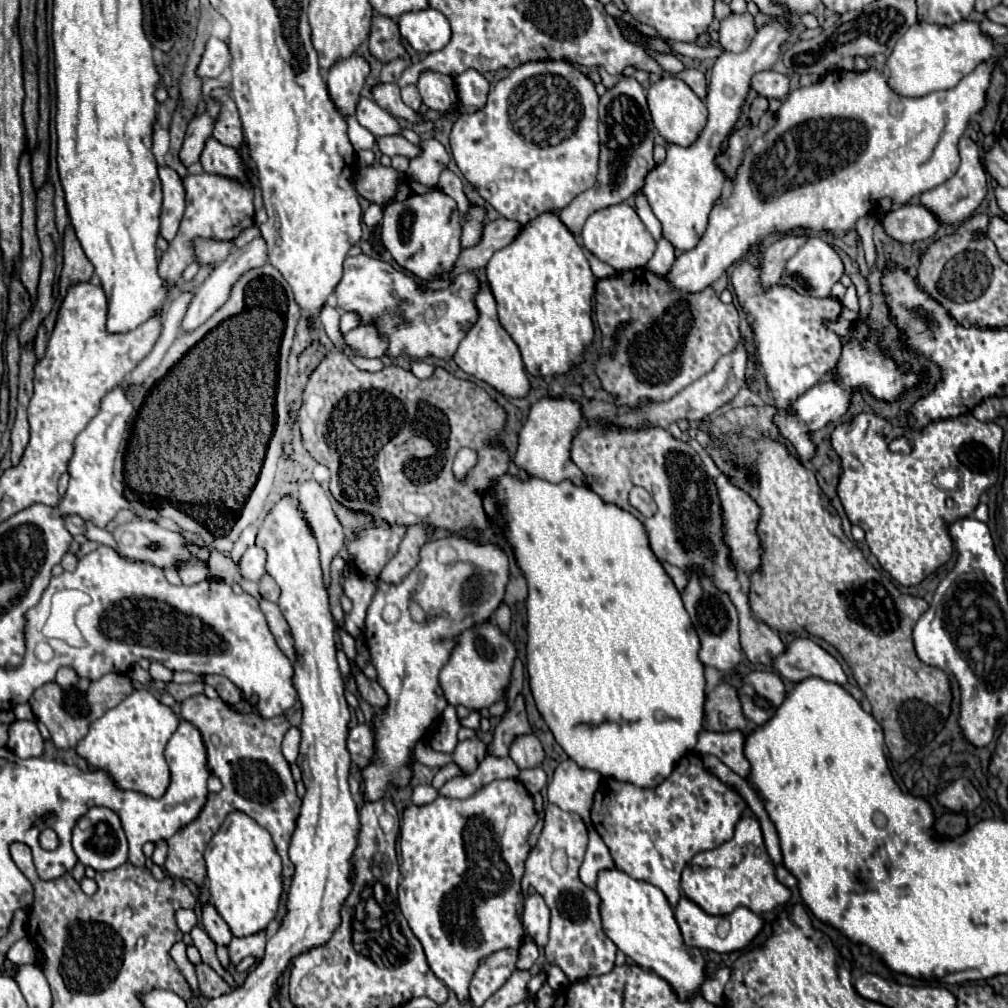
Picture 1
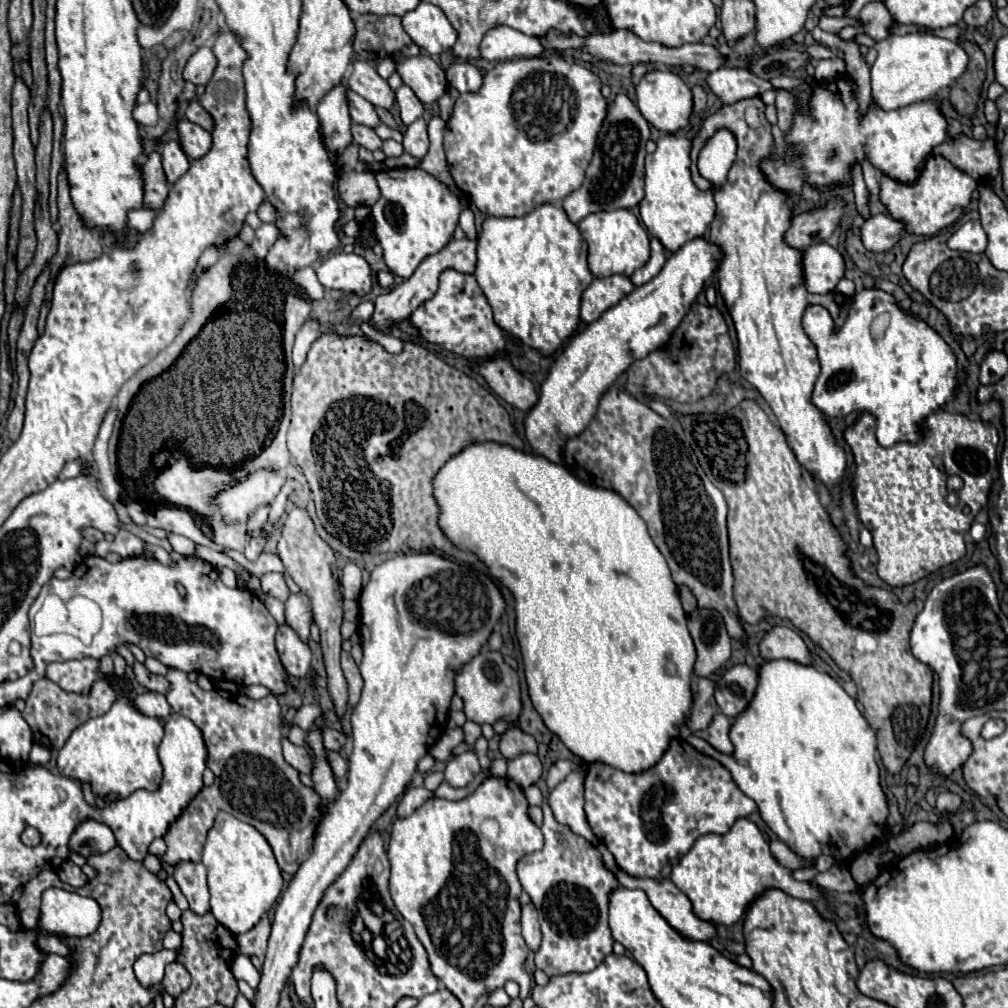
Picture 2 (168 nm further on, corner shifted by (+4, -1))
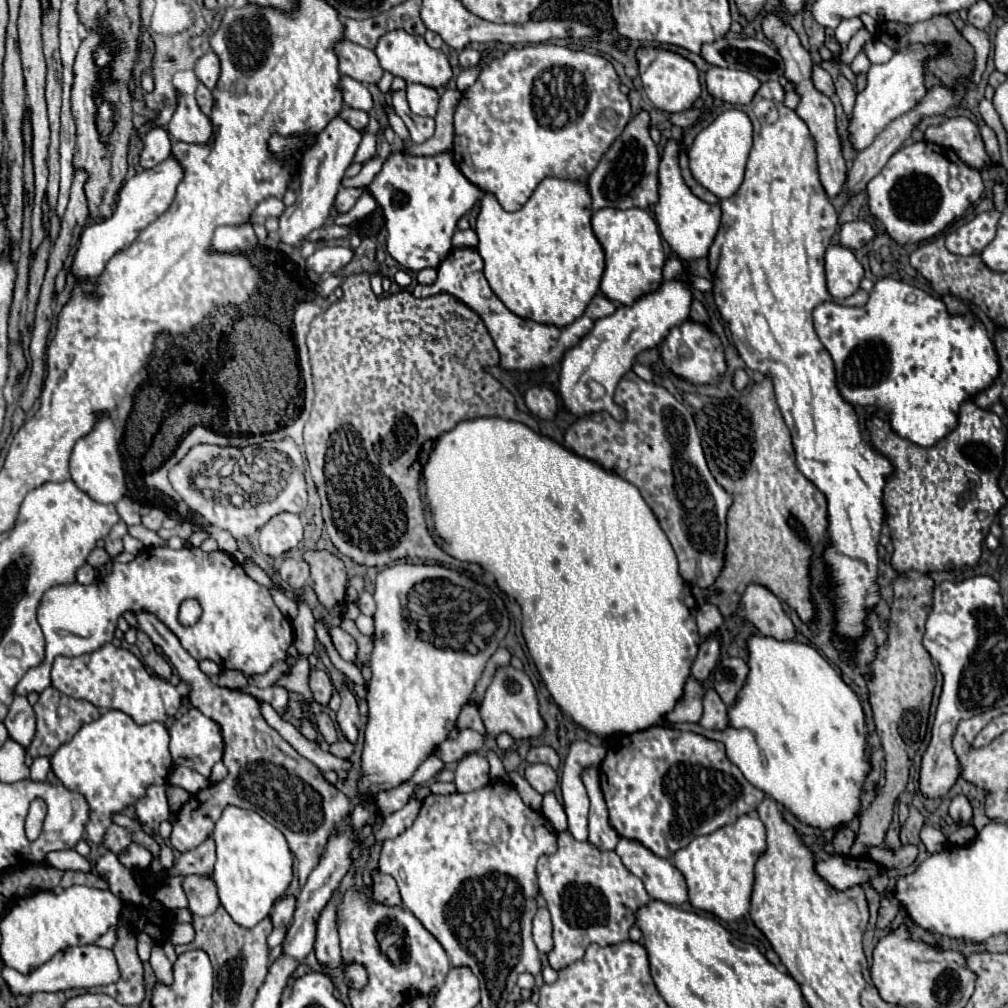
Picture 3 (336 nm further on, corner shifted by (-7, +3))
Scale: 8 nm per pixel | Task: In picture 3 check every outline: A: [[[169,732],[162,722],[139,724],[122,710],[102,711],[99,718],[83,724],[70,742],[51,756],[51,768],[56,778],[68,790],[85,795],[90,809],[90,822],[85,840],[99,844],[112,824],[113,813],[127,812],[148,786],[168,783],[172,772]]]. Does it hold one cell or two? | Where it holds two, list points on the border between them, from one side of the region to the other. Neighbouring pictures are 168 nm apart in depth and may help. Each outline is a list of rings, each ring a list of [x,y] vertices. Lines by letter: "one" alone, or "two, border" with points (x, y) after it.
A: one

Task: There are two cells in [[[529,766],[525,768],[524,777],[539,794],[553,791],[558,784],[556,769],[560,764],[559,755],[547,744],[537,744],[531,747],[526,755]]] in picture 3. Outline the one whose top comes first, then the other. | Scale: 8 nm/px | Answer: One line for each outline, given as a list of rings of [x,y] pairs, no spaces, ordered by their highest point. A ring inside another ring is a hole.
[[[547,744],[534,745],[529,752],[527,752],[526,756],[528,763],[541,762],[552,766],[553,769],[557,769],[560,764],[559,755]]]
[[[541,762],[529,763],[529,766],[525,768],[524,773],[528,785],[531,785],[531,788],[536,792],[539,792],[539,794],[553,791],[559,781],[556,769]]]

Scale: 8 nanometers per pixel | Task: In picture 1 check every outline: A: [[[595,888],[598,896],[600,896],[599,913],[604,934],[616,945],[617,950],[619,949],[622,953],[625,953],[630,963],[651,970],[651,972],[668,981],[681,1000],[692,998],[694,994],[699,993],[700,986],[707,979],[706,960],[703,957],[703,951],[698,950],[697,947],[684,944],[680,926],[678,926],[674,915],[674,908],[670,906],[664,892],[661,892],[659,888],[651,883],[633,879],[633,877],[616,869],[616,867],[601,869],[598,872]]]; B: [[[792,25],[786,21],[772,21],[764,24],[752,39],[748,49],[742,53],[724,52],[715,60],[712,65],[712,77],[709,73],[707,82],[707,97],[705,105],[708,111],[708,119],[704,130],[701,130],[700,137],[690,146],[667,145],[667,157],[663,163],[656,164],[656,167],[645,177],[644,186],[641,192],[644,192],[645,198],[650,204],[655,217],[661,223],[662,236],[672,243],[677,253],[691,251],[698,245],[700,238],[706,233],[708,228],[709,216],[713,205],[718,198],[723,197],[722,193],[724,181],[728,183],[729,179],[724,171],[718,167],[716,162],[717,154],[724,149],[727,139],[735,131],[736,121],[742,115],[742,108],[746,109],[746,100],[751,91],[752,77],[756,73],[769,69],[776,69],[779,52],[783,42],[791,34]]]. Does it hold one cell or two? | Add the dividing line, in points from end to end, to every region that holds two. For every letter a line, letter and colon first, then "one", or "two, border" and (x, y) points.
A: one
B: one

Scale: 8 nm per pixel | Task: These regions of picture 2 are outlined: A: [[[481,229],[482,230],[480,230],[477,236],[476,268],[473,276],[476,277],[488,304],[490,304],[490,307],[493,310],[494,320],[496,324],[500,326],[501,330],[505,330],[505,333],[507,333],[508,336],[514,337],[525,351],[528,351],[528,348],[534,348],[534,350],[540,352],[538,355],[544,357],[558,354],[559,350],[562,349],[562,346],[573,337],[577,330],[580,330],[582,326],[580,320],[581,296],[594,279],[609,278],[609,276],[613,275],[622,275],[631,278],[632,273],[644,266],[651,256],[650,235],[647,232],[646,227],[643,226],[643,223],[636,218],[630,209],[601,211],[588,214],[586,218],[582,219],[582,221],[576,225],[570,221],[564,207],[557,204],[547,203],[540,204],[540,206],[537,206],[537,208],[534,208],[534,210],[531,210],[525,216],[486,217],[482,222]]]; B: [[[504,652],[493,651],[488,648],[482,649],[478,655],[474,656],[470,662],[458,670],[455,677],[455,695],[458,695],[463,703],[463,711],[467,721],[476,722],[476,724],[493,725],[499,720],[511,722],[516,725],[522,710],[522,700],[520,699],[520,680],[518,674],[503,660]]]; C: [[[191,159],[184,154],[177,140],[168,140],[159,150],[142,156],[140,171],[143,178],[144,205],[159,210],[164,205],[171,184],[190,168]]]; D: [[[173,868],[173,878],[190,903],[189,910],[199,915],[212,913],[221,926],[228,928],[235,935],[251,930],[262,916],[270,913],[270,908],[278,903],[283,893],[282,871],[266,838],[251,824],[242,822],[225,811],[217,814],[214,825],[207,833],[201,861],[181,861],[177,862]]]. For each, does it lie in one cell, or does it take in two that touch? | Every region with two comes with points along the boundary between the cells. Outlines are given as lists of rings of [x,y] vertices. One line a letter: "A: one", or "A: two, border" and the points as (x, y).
A: two, border (577, 225), (581, 236), (587, 244), (587, 266), (594, 278)
B: one
C: two, border (159, 149), (163, 173), (170, 184)
D: two, border (201, 860), (206, 870), (209, 911)

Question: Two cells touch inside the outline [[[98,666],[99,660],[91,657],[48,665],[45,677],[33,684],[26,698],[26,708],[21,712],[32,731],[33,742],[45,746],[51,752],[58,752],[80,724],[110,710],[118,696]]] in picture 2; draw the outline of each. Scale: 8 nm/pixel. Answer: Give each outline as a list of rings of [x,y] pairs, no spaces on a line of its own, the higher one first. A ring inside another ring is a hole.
[[[91,657],[54,662],[48,665],[45,677],[65,692],[88,695],[95,682],[107,678],[100,673],[98,666],[99,660]]]
[[[42,677],[33,684],[30,695],[26,698],[26,708],[21,714],[30,726],[33,742],[45,746],[51,752],[58,752],[66,744],[72,731],[80,724],[106,714],[117,698],[117,693],[111,688],[108,678],[95,682],[88,695],[81,695],[65,692],[48,677]]]

